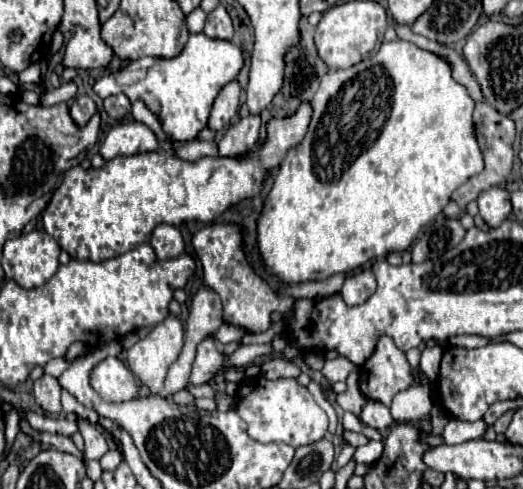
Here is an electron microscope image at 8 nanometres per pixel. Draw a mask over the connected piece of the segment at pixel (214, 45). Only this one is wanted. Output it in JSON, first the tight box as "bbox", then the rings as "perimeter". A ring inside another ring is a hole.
{"bbox":[93,32,245,142],"perimeter":[[[199,32],[199,34],[191,34],[189,36],[189,42],[187,42],[185,50],[177,58],[171,58],[171,60],[165,60],[165,58],[149,58],[149,56],[139,58],[135,62],[129,62],[125,68],[99,78],[95,82],[95,86],[93,86],[93,90],[101,98],[107,98],[109,94],[123,92],[123,94],[129,96],[131,102],[143,100],[147,104],[147,108],[151,108],[151,112],[155,112],[155,116],[159,116],[159,122],[163,124],[163,130],[165,130],[167,140],[185,142],[185,140],[193,140],[197,136],[197,132],[207,126],[207,118],[209,118],[211,104],[213,104],[215,96],[219,94],[219,90],[225,84],[229,84],[231,80],[237,78],[237,74],[243,68],[243,64],[245,64],[243,62],[243,50],[241,50],[239,44],[229,42],[229,40],[209,38],[203,32]],[[119,80],[135,80],[135,82],[131,82],[131,84],[125,86],[125,84],[119,84]]]}

